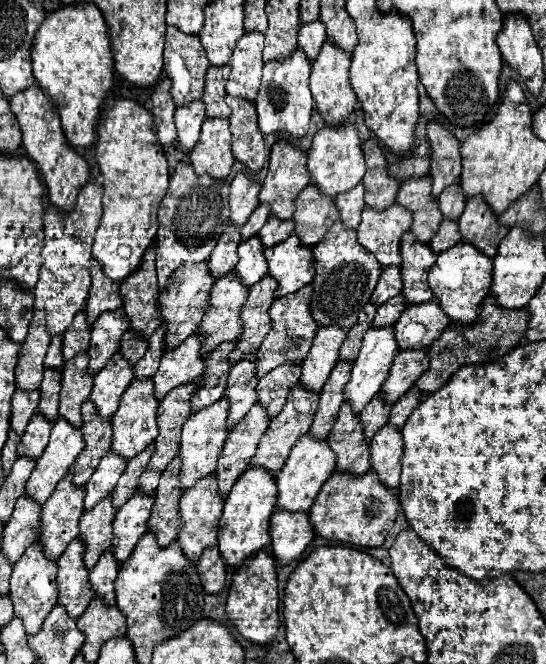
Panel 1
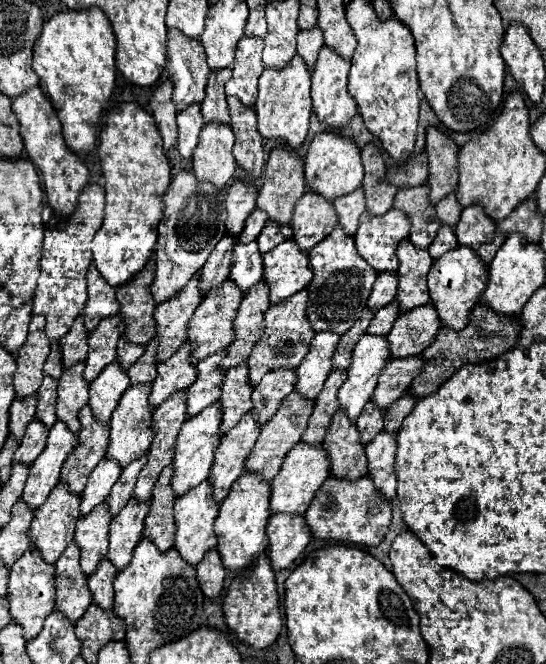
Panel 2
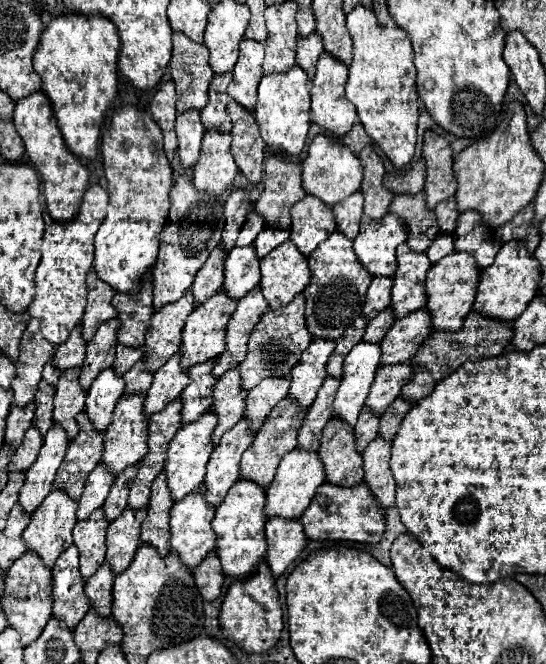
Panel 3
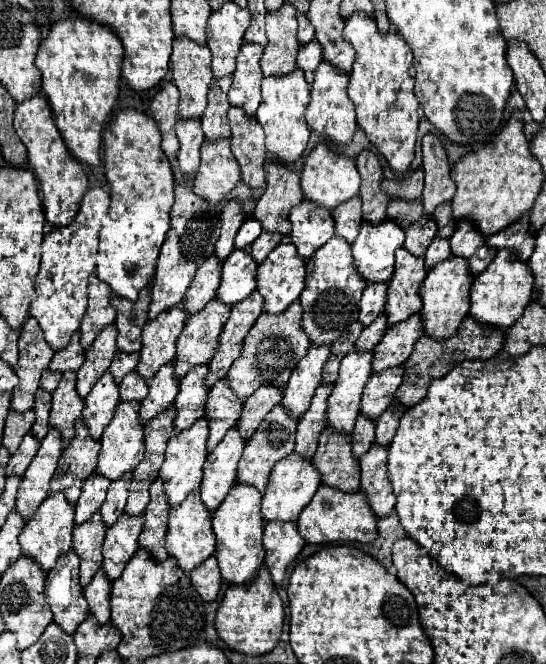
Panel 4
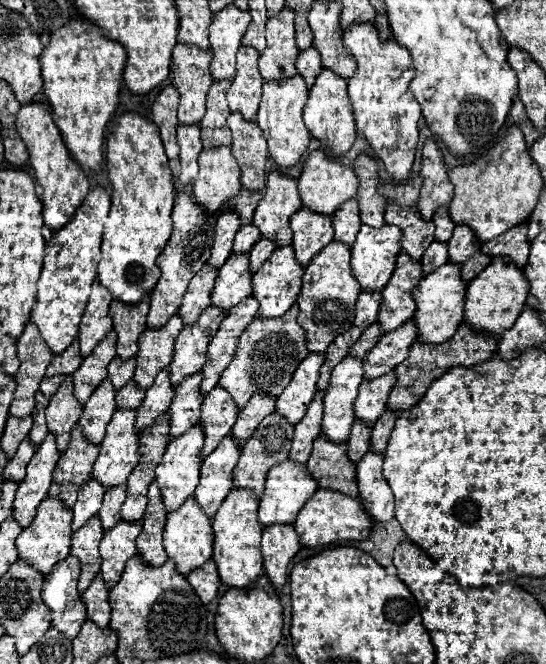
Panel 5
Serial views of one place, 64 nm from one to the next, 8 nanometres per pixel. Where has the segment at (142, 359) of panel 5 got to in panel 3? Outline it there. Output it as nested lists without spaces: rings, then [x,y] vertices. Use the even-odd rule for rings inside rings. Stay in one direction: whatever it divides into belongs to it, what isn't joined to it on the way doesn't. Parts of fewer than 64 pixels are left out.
[[[190,290],[184,292],[182,300],[166,304],[166,308],[154,312],[152,324],[146,334],[146,370],[156,372],[168,358],[180,350],[182,328],[186,316],[194,310],[194,296]]]

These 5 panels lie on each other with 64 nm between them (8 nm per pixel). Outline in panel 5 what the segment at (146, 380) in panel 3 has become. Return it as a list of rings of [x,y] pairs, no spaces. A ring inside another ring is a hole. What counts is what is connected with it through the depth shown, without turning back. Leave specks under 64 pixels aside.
[[[128,380],[118,392],[116,392],[116,404],[118,408],[138,408],[144,400],[144,390],[140,390],[134,380]]]

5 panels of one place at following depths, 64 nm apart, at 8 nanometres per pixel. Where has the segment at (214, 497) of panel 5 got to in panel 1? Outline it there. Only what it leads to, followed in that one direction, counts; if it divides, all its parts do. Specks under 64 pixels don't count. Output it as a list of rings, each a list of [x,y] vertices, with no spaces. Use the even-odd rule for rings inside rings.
[[[254,404],[246,414],[246,418],[240,420],[240,424],[236,424],[230,430],[226,446],[218,456],[218,466],[216,466],[220,496],[226,498],[234,482],[250,466],[250,460],[254,458],[258,442],[266,432],[268,424],[270,424],[270,416],[266,408],[262,404]]]

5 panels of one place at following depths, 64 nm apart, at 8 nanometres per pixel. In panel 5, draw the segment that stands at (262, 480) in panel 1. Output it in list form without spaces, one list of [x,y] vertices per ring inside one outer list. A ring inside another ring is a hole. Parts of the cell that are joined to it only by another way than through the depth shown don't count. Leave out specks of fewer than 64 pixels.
[[[246,488],[232,490],[222,506],[214,516],[214,562],[220,572],[220,580],[230,588],[244,588],[250,586],[258,576],[264,574],[262,570],[262,552],[260,552],[260,536],[262,524],[258,520],[258,502],[260,496]]]

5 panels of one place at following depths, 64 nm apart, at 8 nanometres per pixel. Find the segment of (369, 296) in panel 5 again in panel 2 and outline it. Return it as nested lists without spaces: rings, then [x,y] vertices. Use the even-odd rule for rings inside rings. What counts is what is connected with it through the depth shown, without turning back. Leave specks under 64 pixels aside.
[[[380,272],[380,276],[374,282],[372,294],[368,298],[368,308],[372,312],[378,312],[382,306],[386,306],[390,300],[396,298],[396,292],[398,292],[396,272]]]

